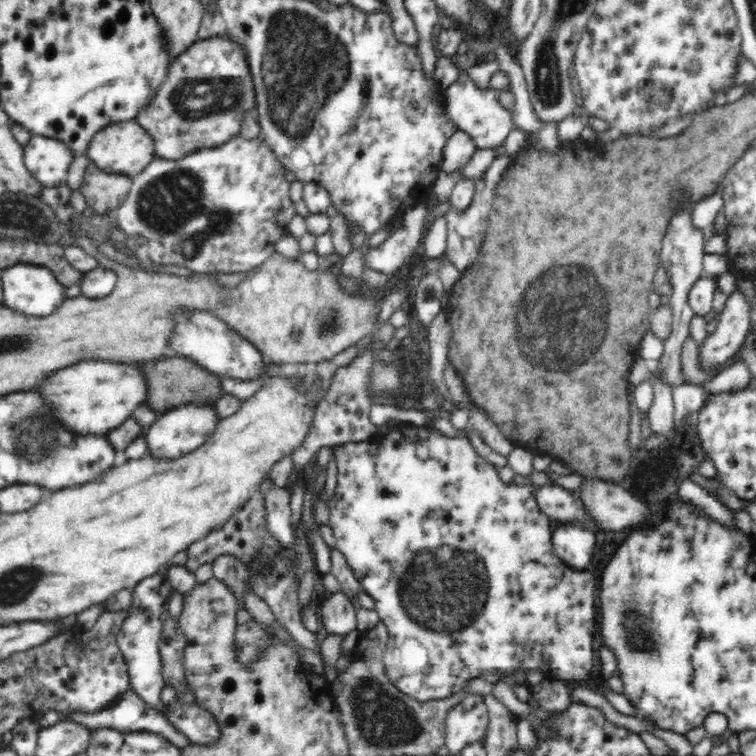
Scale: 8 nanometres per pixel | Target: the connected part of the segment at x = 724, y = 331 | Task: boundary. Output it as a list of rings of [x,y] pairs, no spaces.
[[[734,290],[719,312],[719,322],[712,334],[699,346],[697,361],[703,370],[712,370],[720,364],[735,360],[738,348],[743,346],[752,322],[752,306],[740,291]]]

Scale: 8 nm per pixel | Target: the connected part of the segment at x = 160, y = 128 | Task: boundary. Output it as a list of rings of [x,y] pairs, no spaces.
[[[215,33],[206,40],[199,39],[174,58],[162,84],[155,89],[150,101],[135,117],[136,122],[150,135],[156,158],[180,160],[192,152],[216,148],[237,136],[242,126],[243,113],[256,108],[256,89],[252,79],[247,60],[243,58],[239,46],[224,33]]]

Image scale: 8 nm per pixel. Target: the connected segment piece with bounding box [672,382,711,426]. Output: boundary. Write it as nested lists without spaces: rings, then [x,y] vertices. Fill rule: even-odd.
[[[690,382],[672,387],[675,426],[680,424],[687,414],[695,415],[698,408],[702,408],[706,404],[710,395],[702,386]]]

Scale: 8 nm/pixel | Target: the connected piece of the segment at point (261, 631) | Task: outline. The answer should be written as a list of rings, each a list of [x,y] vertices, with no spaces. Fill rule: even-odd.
[[[246,611],[236,614],[238,628],[236,630],[236,643],[238,643],[238,659],[244,663],[251,663],[257,659],[258,647],[265,637],[266,628],[251,620]]]

